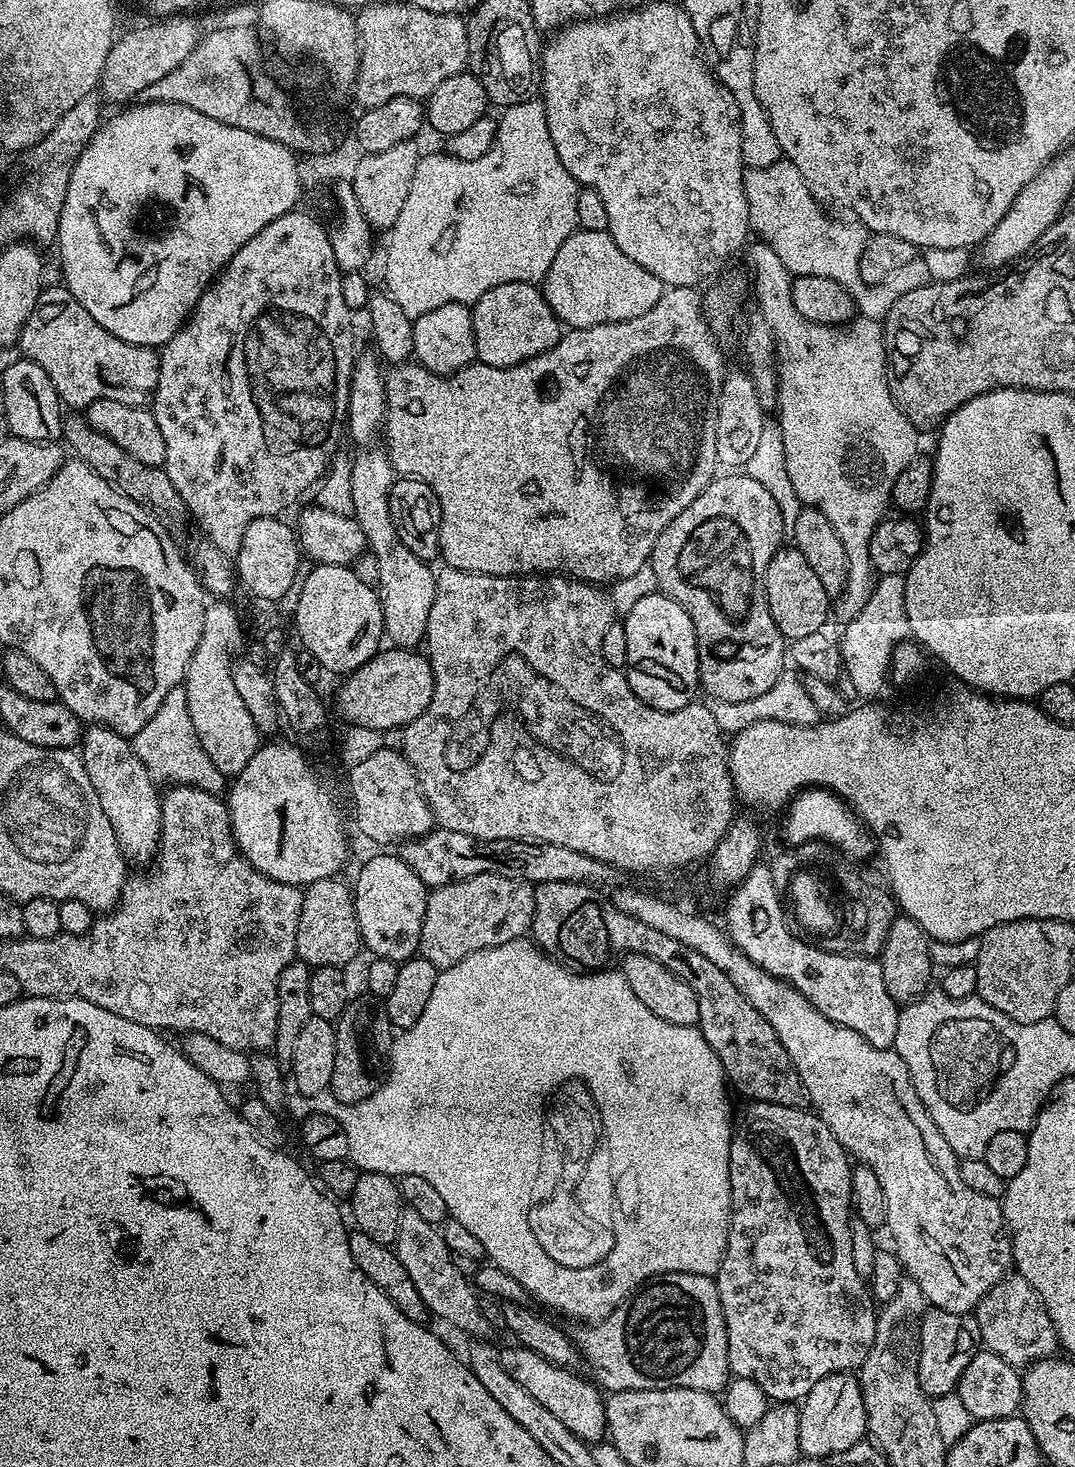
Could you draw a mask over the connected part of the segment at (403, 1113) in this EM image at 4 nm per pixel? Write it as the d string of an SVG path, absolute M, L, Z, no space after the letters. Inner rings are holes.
M521 938L511 940L502 946L494 946L486 950L478 950L462 962L454 966L437 971L434 982L434 994L430 1002L426 1002L426 1010L422 1010L418 1022L414 1026L403 1029L392 1041L392 1052L388 1055L388 1075L384 1077L384 1083L370 1098L362 1102L342 1103L334 1098L331 1089L319 1091L312 1095L302 1095L297 1092L289 1093L285 1100L285 1115L302 1122L306 1117L314 1113L329 1115L334 1118L342 1130L346 1131L347 1157L359 1169L360 1172L377 1172L393 1178L399 1178L406 1174L418 1174L418 1178L426 1178L442 1202L446 1202L446 1210L449 1217L457 1220L474 1234L475 1238L484 1247L485 1257L492 1258L496 1248L492 1243L499 1238L500 1232L516 1244L522 1238L527 1241L532 1236L532 1212L536 1208L542 1208L544 1204L550 1204L558 1194L566 1192L566 1170L564 1162L574 1160L574 1166L580 1166L578 1174L582 1178L586 1176L586 1170L598 1150L606 1150L610 1156L610 1180L612 1180L612 1192L610 1198L618 1198L618 1206L610 1206L610 1232L617 1237L617 1242L612 1246L612 1252L604 1252L594 1265L585 1269L559 1269L554 1270L552 1259L547 1255L533 1251L529 1256L524 1256L520 1248L500 1248L496 1252L495 1259L508 1260L503 1262L504 1272L514 1278L528 1291L529 1297L572 1320L584 1320L580 1322L599 1322L609 1316L615 1308L621 1307L635 1293L641 1284L652 1279L653 1276L661 1276L667 1272L681 1272L682 1274L702 1274L703 1276L715 1277L716 1271L722 1266L722 1258L728 1241L728 1223L732 1217L732 1191L730 1190L730 1148L734 1135L732 1120L732 1108L728 1105L729 1085L726 1083L724 1067L710 1050L710 1042L701 1034L696 1026L674 1026L651 1010L646 1010L642 1002L638 1002L638 994L630 990L630 982L626 982L623 971L608 972L609 970L588 970L581 974L571 967L565 966L559 959L548 955L542 948L536 947L531 939ZM608 1124L616 1130L612 1130L612 1138L622 1140L620 1152L634 1152L630 1166L638 1170L638 1176L634 1172L634 1178L638 1180L638 1188L644 1192L644 1212L640 1212L638 1222L626 1220L626 1226L620 1228L620 1176L618 1170L621 1158L620 1154L613 1150L612 1140L608 1140Z

